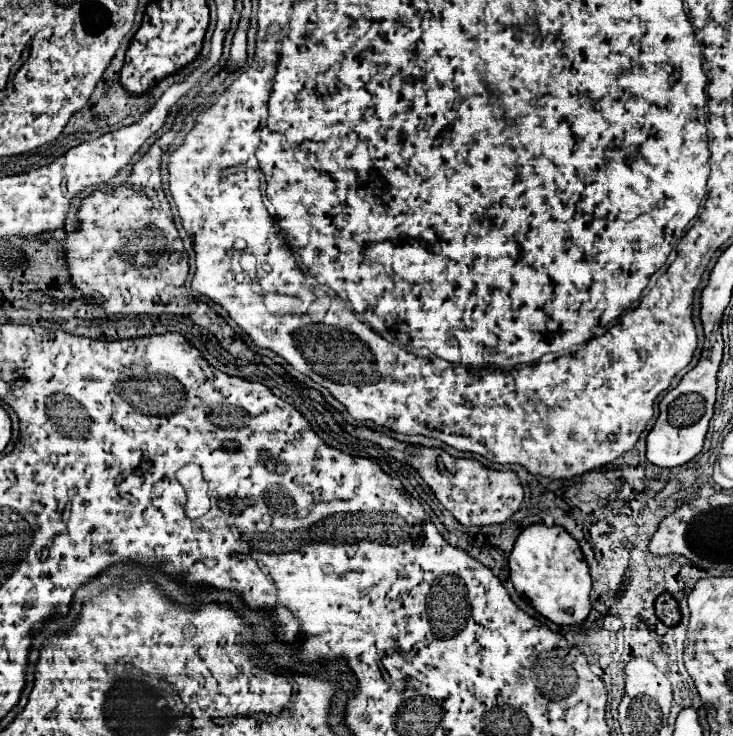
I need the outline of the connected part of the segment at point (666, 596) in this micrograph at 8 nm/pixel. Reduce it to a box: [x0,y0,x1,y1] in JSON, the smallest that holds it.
[654,593,680,627]

